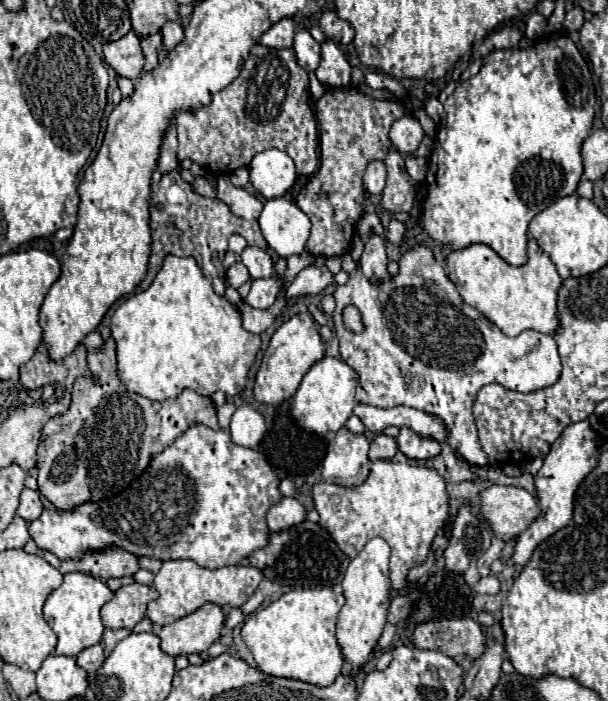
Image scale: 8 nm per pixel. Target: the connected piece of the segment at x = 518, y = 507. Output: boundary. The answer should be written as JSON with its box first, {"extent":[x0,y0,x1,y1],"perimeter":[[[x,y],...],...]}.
{"extent":[481,486,541,542],"perimeter":[[[489,486],[481,492],[481,510],[493,532],[503,542],[517,538],[539,516],[541,508],[535,496],[515,486]]]}

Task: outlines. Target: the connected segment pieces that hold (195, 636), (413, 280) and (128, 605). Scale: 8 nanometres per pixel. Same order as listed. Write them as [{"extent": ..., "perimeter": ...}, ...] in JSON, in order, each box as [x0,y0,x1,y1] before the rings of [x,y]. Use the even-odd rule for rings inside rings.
[{"extent":[157,604,225,656],"perimeter":[[[205,604],[193,614],[157,630],[161,650],[169,656],[189,656],[205,652],[223,630],[225,614],[215,604]]]},{"extent":[333,246,561,466],"perimeter":[[[417,246],[415,250],[403,254],[403,258],[399,260],[399,274],[383,282],[367,280],[363,272],[357,268],[349,274],[349,282],[345,286],[337,286],[333,296],[337,302],[333,320],[341,344],[341,358],[359,374],[355,400],[379,408],[409,406],[425,414],[437,416],[449,432],[449,446],[473,466],[489,464],[489,456],[481,448],[479,432],[471,412],[471,406],[477,398],[477,390],[481,390],[481,386],[485,384],[497,382],[505,388],[513,388],[517,392],[527,394],[553,386],[559,380],[561,360],[553,336],[535,330],[525,330],[515,338],[505,336],[493,322],[489,322],[483,314],[479,316],[475,308],[467,306],[461,300],[455,284],[447,278],[445,268],[433,258],[433,252],[427,246]],[[345,306],[355,306],[361,312],[361,320],[365,326],[363,332],[355,334],[345,328]]]},{"extent":[101,584,159,630],"perimeter":[[[127,584],[121,586],[115,596],[101,608],[101,618],[105,628],[127,628],[133,630],[135,624],[139,624],[145,618],[147,604],[157,600],[159,594],[153,586],[143,584]]]}]

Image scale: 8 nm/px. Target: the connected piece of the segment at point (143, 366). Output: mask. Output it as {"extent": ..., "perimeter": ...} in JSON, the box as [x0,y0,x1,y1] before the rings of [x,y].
{"extent":[111,256,261,400],"perimeter":[[[167,256],[153,284],[145,292],[137,292],[127,298],[115,310],[111,316],[111,336],[117,344],[117,368],[121,380],[127,384],[127,388],[151,400],[177,398],[185,388],[191,388],[201,396],[225,392],[227,398],[233,398],[243,392],[247,372],[261,348],[259,334],[243,328],[237,306],[213,292],[213,286],[203,276],[199,264],[193,258],[177,256]]]}

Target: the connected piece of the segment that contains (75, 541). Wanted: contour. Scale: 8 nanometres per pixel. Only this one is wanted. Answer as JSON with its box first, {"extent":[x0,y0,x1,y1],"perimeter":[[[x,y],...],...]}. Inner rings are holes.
{"extent":[29,422,283,570],"perimeter":[[[197,422],[197,424],[193,424],[191,428],[187,428],[171,446],[167,446],[163,452],[155,454],[155,456],[151,458],[149,466],[145,468],[145,472],[143,472],[141,476],[137,476],[121,494],[111,496],[107,502],[105,502],[105,500],[99,500],[99,502],[83,502],[83,504],[75,506],[73,510],[45,510],[35,522],[29,524],[29,534],[31,534],[31,538],[35,540],[35,544],[37,544],[41,550],[53,552],[59,560],[77,560],[77,558],[83,558],[85,554],[91,554],[91,552],[103,552],[103,550],[107,550],[107,548],[123,548],[123,550],[135,554],[137,558],[141,558],[141,556],[149,556],[149,558],[157,558],[157,560],[189,558],[189,560],[197,562],[201,568],[217,570],[217,568],[223,568],[223,566],[239,566],[241,562],[245,562],[245,560],[249,558],[249,554],[253,554],[255,550],[265,548],[265,546],[269,544],[269,528],[267,528],[265,516],[267,516],[267,510],[269,510],[271,506],[279,504],[279,500],[283,500],[283,494],[281,494],[281,490],[279,490],[279,476],[275,474],[275,470],[269,466],[269,462],[265,460],[265,456],[263,456],[259,450],[233,444],[229,430],[223,430],[223,428],[213,430],[213,428]]]}

